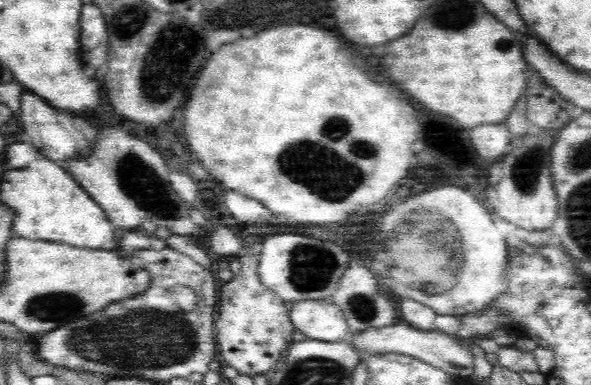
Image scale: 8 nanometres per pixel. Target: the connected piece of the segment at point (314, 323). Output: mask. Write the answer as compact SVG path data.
M330 299L297 300L289 306L289 315L295 330L315 340L337 341L350 336L349 323L345 313Z

